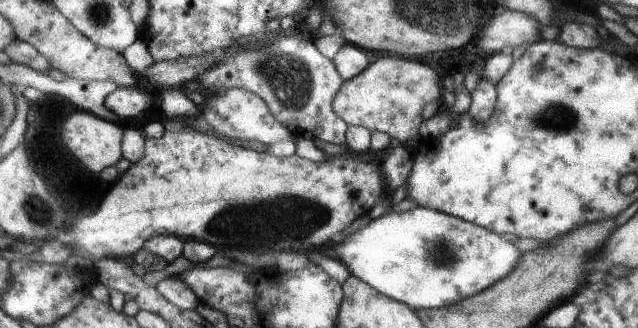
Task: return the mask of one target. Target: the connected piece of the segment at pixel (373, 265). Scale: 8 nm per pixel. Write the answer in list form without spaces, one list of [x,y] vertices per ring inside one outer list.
[[[419,206],[406,212],[394,212],[391,210],[389,213],[384,214],[379,218],[371,218],[365,227],[346,236],[340,243],[332,243],[331,246],[333,246],[334,251],[338,254],[337,260],[349,270],[350,274],[368,282],[371,286],[374,286],[379,290],[380,293],[389,295],[395,300],[407,303],[416,310],[448,307],[463,299],[482,293],[485,289],[489,289],[490,286],[497,284],[506,276],[513,273],[522,262],[522,258],[525,254],[514,242],[510,242],[505,236],[499,236],[499,233],[496,233],[495,231],[480,227],[469,221],[464,221],[462,218],[436,211],[435,209]]]

